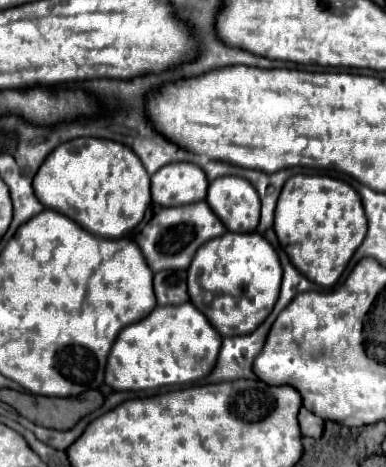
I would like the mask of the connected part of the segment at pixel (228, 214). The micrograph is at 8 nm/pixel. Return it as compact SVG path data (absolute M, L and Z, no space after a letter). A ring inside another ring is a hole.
M222 177L210 183L206 195L210 209L226 223L228 231L252 233L260 219L260 199L252 183L242 177Z

